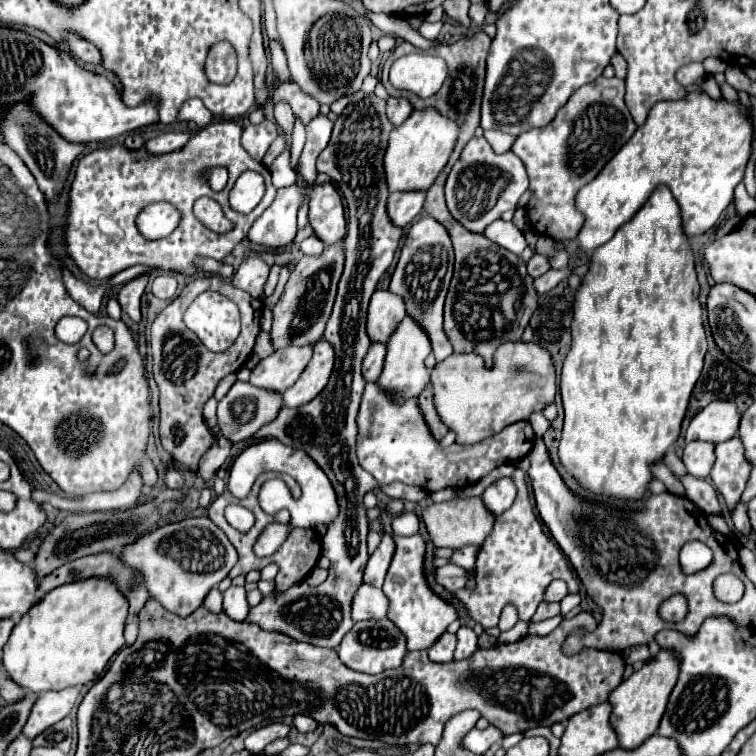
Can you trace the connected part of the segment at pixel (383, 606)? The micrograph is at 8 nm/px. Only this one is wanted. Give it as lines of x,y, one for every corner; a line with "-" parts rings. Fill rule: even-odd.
363,583
359,593
355,593
353,601
353,621
363,619
383,619
389,611
389,599
383,595
381,589

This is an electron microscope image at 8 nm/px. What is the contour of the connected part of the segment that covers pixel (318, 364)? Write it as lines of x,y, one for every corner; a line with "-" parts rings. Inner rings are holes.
321,339
315,345
315,353
307,369
301,373
295,385
283,393
283,405
289,409
297,409
313,401
329,381
329,375
333,371
333,359
335,355
331,345
325,339

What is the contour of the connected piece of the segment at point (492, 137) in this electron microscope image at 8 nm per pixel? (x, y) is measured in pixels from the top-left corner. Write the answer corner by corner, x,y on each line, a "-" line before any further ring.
485,131
483,137
489,141
489,145
493,147
495,153
505,153
515,143
515,137
513,135
507,135
503,131

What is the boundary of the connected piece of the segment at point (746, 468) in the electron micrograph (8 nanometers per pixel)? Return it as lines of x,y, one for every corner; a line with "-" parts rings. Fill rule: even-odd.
733,437
729,441
723,441
715,447
715,465
711,469
713,485
719,489
719,493
725,497
727,507
733,509
733,505
741,499
741,493
747,485
751,463
745,457
743,443
739,437

